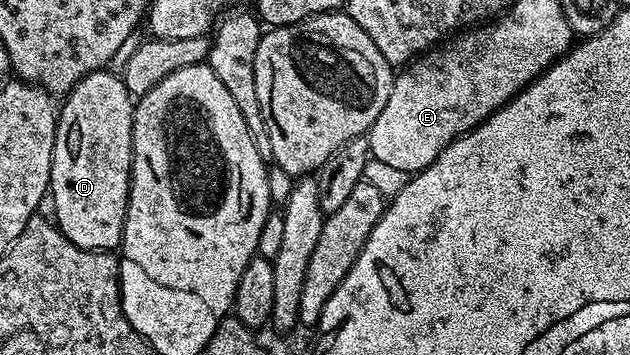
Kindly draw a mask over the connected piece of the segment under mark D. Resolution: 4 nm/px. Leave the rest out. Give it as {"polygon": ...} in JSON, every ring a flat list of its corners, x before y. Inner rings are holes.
{"polygon":[[108,69,90,72,63,96,56,116,54,153,50,161,48,190,54,222,70,242,87,251,115,252,120,247,130,189,134,97,126,89,123,78,110,72]]}

